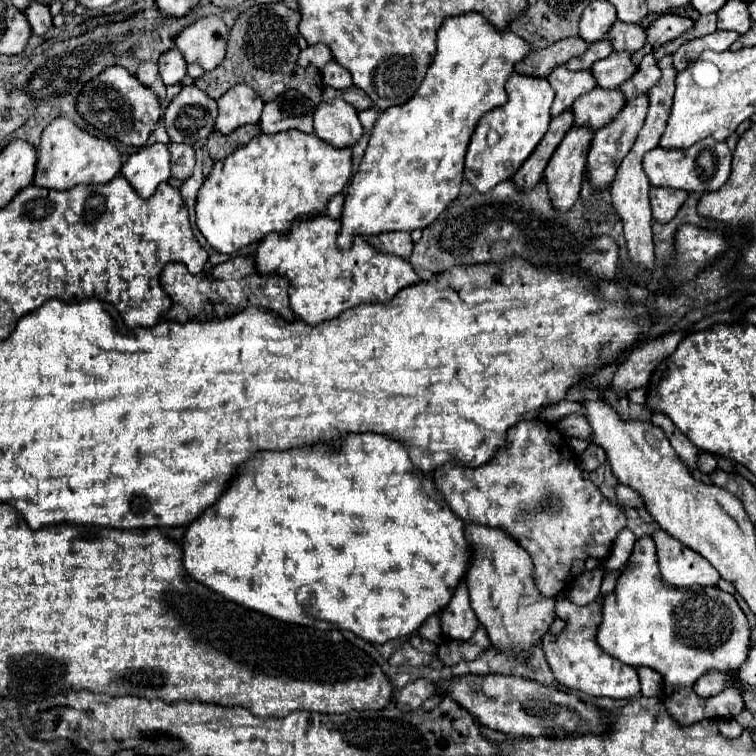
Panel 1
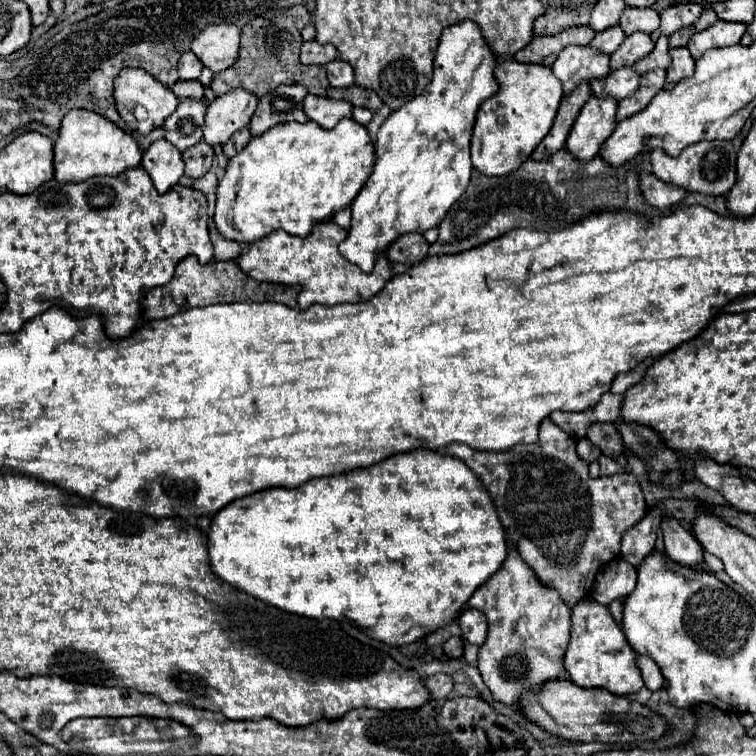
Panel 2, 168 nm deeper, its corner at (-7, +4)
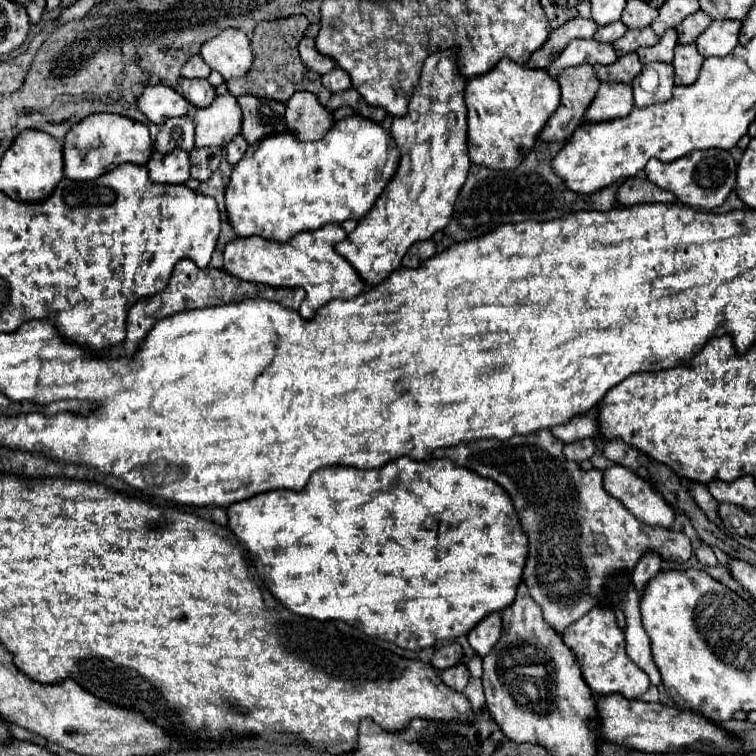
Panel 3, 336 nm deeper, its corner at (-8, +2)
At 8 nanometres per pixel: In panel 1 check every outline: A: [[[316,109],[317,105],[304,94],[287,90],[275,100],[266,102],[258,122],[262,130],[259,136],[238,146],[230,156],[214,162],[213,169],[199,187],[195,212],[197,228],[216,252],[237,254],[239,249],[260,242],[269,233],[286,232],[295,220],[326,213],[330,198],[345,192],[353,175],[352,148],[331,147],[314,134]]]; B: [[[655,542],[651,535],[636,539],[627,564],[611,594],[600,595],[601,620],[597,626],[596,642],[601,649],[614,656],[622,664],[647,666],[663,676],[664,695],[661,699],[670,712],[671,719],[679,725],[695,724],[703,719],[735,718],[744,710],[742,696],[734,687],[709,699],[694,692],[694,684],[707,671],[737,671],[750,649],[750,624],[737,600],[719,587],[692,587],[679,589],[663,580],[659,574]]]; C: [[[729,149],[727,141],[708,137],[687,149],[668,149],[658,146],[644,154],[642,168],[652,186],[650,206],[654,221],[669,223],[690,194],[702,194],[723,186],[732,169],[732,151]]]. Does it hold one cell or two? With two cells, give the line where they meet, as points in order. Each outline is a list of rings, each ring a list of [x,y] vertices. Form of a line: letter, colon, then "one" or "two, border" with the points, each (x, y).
A: two, border (262, 133), (274, 133), (291, 128), (313, 133)
B: one
C: two, border (652, 187), (679, 188), (690, 193)

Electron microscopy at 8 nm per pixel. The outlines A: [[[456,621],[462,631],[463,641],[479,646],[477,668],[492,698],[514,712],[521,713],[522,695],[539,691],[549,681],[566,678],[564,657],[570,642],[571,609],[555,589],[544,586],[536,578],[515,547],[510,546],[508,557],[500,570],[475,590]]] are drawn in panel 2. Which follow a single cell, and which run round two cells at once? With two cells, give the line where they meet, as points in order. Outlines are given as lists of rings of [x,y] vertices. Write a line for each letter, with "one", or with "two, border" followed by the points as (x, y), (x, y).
A: two, border (467, 607), (477, 608), (485, 616), (487, 622), (486, 637), (479, 647)

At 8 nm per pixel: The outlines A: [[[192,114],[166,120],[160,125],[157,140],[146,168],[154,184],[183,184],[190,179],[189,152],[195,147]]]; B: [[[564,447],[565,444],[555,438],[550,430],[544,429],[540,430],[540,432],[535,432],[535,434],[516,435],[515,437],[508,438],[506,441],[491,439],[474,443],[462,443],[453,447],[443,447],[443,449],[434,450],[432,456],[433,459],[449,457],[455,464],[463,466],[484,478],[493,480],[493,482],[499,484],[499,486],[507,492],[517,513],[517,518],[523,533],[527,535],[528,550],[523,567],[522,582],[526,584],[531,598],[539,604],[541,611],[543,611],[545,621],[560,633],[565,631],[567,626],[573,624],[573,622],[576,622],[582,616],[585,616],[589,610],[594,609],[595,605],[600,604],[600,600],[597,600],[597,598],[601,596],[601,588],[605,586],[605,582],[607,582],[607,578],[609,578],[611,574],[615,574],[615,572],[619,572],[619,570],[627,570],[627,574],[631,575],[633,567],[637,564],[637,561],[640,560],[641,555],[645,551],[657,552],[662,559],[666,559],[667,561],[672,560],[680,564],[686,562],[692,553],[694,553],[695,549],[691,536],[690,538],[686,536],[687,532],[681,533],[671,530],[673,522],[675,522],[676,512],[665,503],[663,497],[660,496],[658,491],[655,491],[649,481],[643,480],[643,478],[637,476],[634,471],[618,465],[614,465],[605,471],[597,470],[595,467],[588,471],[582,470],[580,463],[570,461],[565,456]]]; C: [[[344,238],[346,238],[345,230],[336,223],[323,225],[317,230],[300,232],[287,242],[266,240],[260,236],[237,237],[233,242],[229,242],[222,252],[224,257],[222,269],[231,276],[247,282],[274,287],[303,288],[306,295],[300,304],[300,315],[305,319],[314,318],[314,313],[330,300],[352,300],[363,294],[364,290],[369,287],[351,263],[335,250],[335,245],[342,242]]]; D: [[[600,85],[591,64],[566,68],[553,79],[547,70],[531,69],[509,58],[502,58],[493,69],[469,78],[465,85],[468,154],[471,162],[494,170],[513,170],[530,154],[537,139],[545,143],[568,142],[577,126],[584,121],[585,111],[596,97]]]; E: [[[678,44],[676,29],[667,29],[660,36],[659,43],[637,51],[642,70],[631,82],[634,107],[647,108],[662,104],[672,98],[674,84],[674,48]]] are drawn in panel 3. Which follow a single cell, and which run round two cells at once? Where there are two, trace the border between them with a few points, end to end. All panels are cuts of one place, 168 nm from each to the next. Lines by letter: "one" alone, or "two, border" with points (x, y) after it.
A: two, border (153, 149), (160, 152), (168, 152), (173, 148), (179, 148), (184, 149), (188, 153)
B: two, border (604, 471), (602, 478), (603, 486), (640, 521), (649, 525), (670, 529)
C: one
D: two, border (556, 79), (560, 88), (559, 105), (546, 121), (546, 124), (539, 133), (539, 138)
E: two, border (671, 64), (651, 62), (642, 65)

